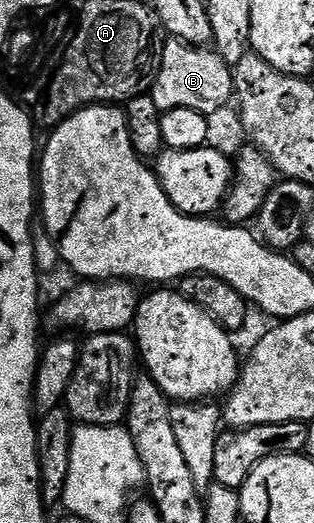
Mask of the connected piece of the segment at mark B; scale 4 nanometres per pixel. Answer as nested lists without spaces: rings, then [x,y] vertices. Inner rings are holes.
[[[169,38],[161,47],[161,67],[152,79],[151,97],[155,100],[155,108],[167,111],[171,108],[195,108],[195,112],[208,116],[219,108],[230,105],[235,98],[233,72],[223,56],[213,48],[198,48],[181,42],[178,38]]]

